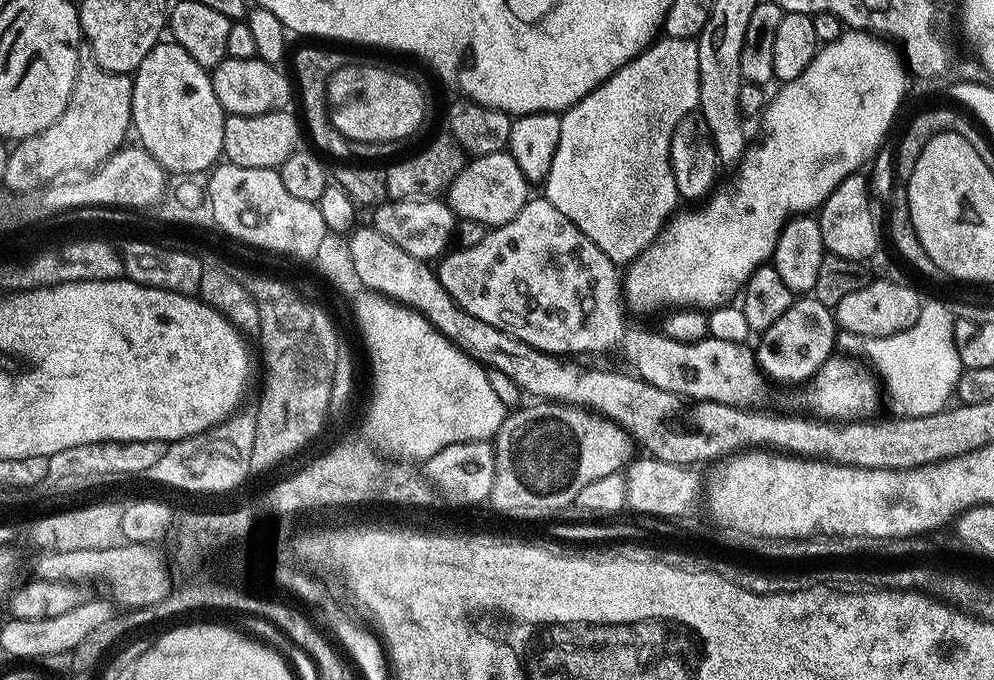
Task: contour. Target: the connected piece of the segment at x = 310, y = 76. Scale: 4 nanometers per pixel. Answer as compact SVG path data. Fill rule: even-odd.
M300 48L294 55L291 57L292 60L292 68L296 71L296 80L294 76L294 84L298 89L298 104L300 100L300 104L304 107L304 116L302 115L302 124L306 129L307 135L308 132L312 135L312 140L317 144L315 147L319 149L321 153L329 152L332 156L337 156L337 161L340 162L380 162L376 160L380 160L383 156L388 156L387 158L392 158L397 155L396 148L397 145L395 143L391 144L362 144L358 140L347 140L335 126L332 125L332 117L328 115L328 105L326 103L326 85L328 79L332 77L333 74L339 70L342 66L342 59L340 60L340 56L336 52L331 52L328 48Z

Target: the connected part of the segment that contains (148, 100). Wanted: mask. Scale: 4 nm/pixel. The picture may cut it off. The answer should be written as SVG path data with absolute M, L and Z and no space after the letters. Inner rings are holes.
M161 42L155 44L142 58L136 67L132 81L132 128L138 139L139 147L145 148L155 160L164 167L168 174L173 172L181 177L188 178L191 172L207 173L221 159L224 147L222 146L222 126L225 118L224 107L218 102L214 94L214 86L209 69L198 66L186 50L175 42Z

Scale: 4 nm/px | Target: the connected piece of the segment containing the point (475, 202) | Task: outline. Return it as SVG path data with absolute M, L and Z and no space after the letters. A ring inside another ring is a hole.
M508 151L495 152L469 159L464 169L454 178L446 193L446 203L453 217L473 220L488 225L489 229L499 228L510 222L523 210L530 199L530 181L518 170L518 162Z

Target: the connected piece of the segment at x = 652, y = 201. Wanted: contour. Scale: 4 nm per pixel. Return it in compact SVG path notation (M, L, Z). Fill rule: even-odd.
M657 39L649 44L640 55L634 57L629 64L619 68L609 80L598 85L593 92L586 94L578 103L573 104L571 108L560 116L558 150L554 154L554 162L548 171L548 179L543 185L543 188L545 187L543 195L554 207L562 210L562 214L566 214L566 218L570 218L570 222L574 222L574 226L578 226L578 230L582 230L582 234L586 234L586 238L590 238L590 242L594 242L594 246L598 246L598 249L604 251L617 266L627 265L635 260L640 253L645 252L652 245L652 241L660 235L673 213L677 211L676 176L672 173L672 161L670 159L672 154L672 135L678 126L678 122L682 122L682 118L692 116L699 105L699 66L696 43L695 39Z

